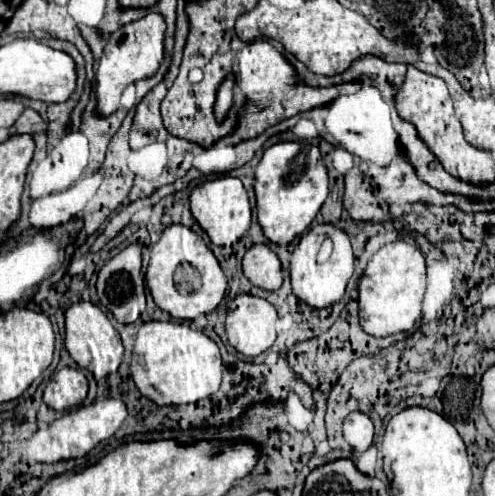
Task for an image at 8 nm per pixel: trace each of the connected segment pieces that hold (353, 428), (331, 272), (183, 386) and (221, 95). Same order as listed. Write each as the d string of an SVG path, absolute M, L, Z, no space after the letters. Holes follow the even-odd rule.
M352 411L344 419L344 439L354 447L354 451L366 451L374 441L374 425L362 411Z
M320 223L320 225L314 225L312 229L308 229L302 235L296 249L292 251L292 259L290 259L292 291L298 299L308 303L310 307L322 309L322 307L328 307L328 305L340 301L344 297L346 285L352 275L354 275L354 253L352 253L350 237L346 231L342 231L340 227L336 227L332 223ZM324 237L330 237L334 241L334 251L326 263L318 263L316 255L318 255L318 249L320 249L320 243L324 241Z
M148 321L138 329L130 373L138 391L160 407L196 403L218 391L222 381L222 357L218 345L188 323Z
M228 75L228 79L224 81L224 87L220 87L216 97L216 119L224 119L224 115L228 113L232 105L232 87L234 87L234 77Z

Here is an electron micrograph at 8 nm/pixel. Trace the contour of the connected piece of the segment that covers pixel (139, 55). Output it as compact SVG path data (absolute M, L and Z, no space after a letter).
M150 11L142 19L126 23L124 27L108 35L104 55L96 69L96 99L100 115L112 115L120 107L120 95L130 83L152 77L160 69L160 65L164 63L164 35L166 21L156 11Z

